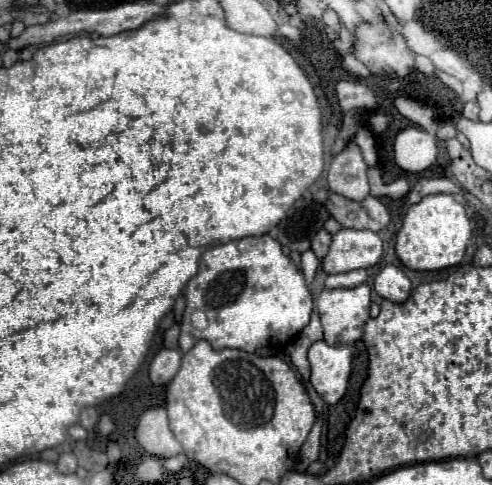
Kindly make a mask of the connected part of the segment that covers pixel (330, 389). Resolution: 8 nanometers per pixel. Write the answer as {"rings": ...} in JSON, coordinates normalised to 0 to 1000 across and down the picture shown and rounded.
{"rings":[[[642,703],[626,720],[630,794],[663,835],[683,835],[703,810],[715,728],[711,715],[675,715],[663,703]]]}

